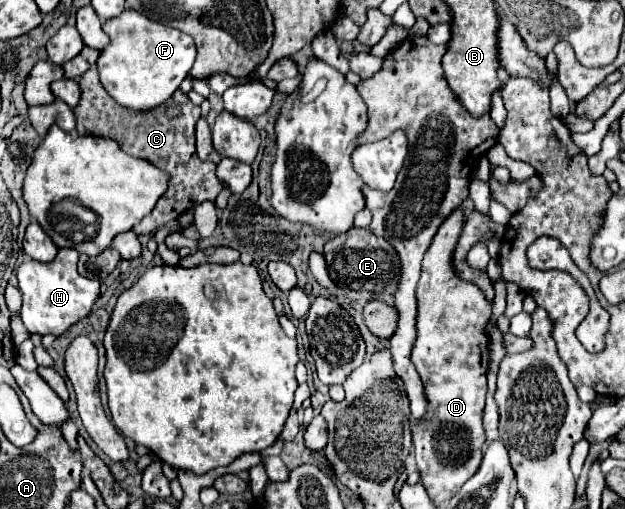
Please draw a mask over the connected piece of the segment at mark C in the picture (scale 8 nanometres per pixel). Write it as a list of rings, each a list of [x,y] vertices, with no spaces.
[[[88,69],[80,81],[80,103],[74,107],[76,115],[76,129],[82,135],[94,135],[104,139],[114,139],[120,143],[122,151],[128,155],[134,155],[138,159],[146,159],[158,169],[164,169],[170,175],[166,193],[158,199],[156,207],[150,211],[148,217],[142,219],[140,225],[136,225],[136,233],[152,233],[160,225],[166,225],[170,221],[176,221],[184,211],[204,203],[204,201],[216,201],[218,193],[222,191],[222,183],[216,177],[216,165],[200,161],[196,155],[196,139],[194,129],[200,119],[200,107],[194,105],[188,95],[184,95],[180,89],[172,93],[172,97],[158,105],[156,109],[148,111],[134,111],[128,107],[118,105],[108,91],[102,87],[98,79],[96,69]]]

